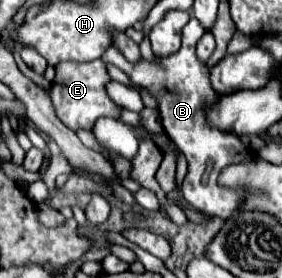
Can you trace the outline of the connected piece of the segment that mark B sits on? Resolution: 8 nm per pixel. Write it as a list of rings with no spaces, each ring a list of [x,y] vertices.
[[[191,17],[189,23],[183,27],[181,49],[169,57],[161,57],[159,59],[161,65],[153,65],[147,61],[139,61],[135,65],[127,63],[127,59],[115,47],[109,47],[101,59],[107,65],[115,65],[115,67],[123,69],[131,77],[133,83],[147,87],[151,91],[151,95],[155,95],[159,99],[159,115],[161,115],[163,131],[169,135],[169,139],[175,145],[179,145],[179,149],[183,151],[183,155],[189,163],[189,171],[187,171],[182,185],[184,200],[199,211],[217,215],[221,219],[229,219],[231,213],[235,213],[235,209],[239,209],[241,195],[235,189],[227,189],[227,187],[219,185],[217,177],[223,171],[223,167],[227,167],[227,165],[251,161],[253,151],[241,141],[239,135],[219,131],[217,127],[209,125],[209,121],[207,121],[205,107],[211,107],[211,103],[215,103],[219,99],[219,95],[215,93],[215,89],[209,83],[209,73],[207,73],[205,63],[201,63],[195,55],[195,45],[203,33],[205,31],[199,25],[199,21],[195,21]]]

